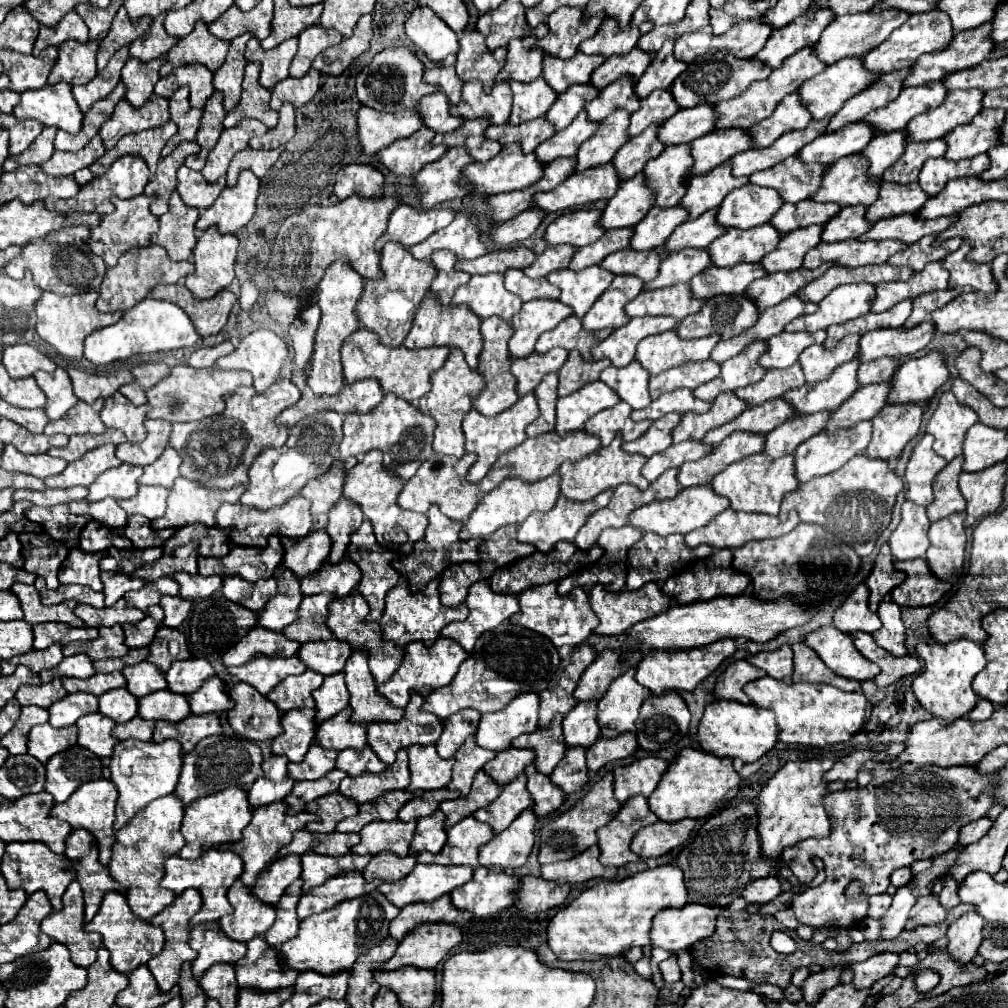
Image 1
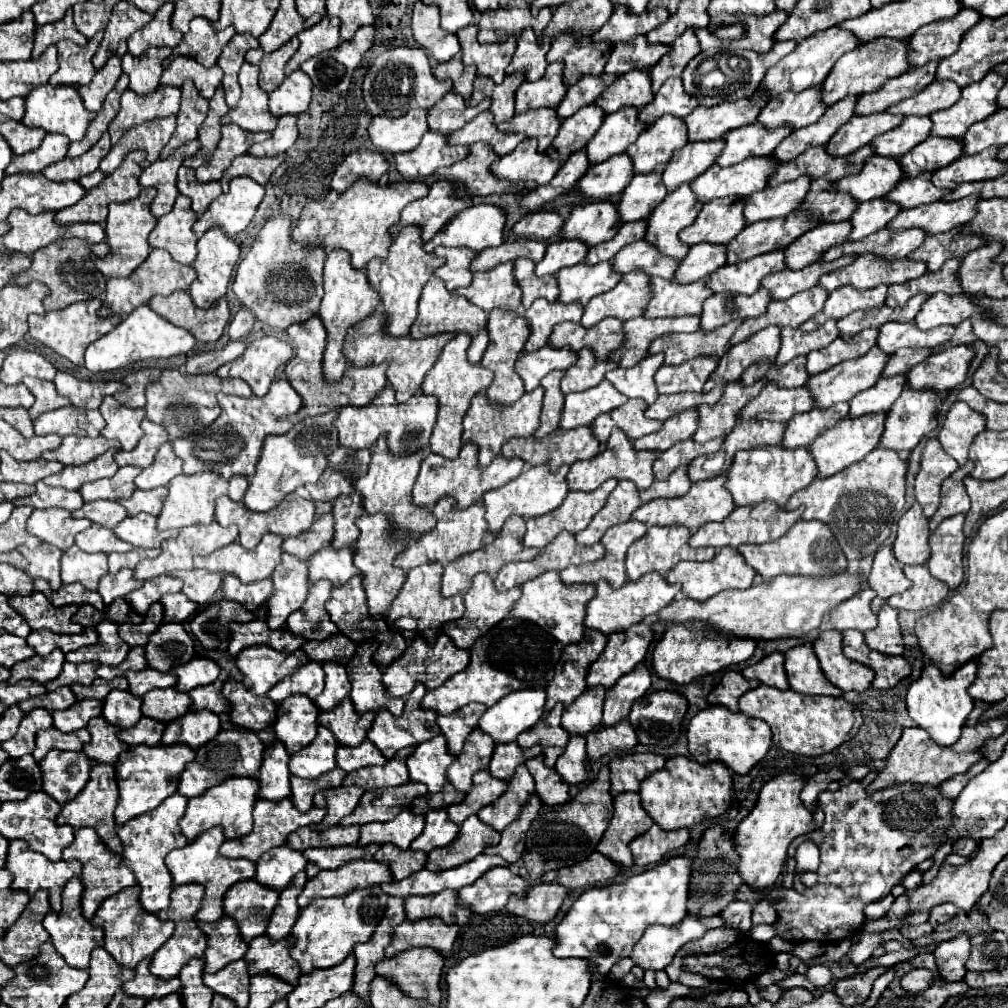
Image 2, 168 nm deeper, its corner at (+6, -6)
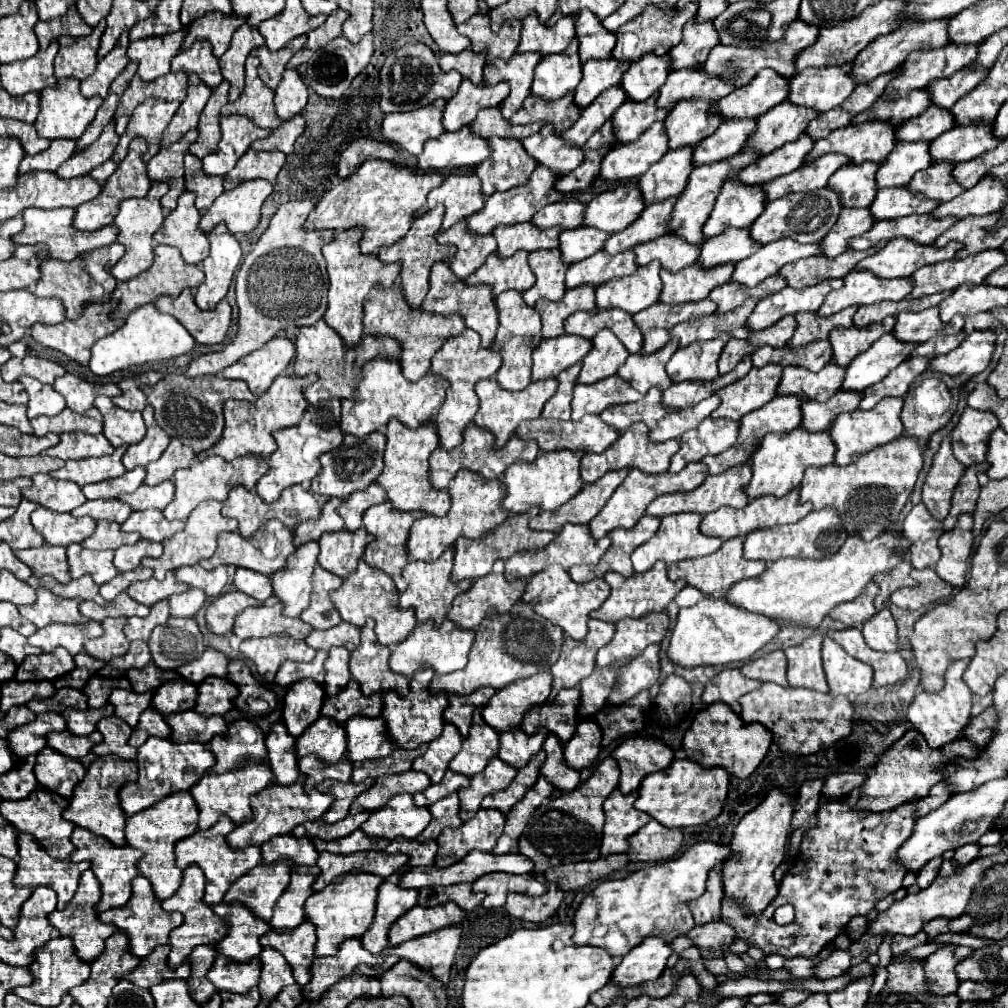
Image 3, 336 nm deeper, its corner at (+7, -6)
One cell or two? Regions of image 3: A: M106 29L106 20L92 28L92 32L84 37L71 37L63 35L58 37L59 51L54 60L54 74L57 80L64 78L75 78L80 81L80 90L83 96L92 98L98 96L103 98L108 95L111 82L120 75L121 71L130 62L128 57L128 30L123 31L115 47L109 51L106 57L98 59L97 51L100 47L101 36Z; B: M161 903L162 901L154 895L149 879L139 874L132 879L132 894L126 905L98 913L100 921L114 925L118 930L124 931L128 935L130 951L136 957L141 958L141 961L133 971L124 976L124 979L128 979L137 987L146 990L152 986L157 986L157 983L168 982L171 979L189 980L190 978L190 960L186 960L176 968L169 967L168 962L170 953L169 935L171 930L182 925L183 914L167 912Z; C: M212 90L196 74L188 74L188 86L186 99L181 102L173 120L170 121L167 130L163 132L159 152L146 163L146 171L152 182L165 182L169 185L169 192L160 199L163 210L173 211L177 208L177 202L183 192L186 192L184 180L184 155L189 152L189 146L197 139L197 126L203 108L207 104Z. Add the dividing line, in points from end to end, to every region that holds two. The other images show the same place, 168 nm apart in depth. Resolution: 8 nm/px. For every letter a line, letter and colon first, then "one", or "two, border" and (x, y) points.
A: two, border (98, 59), (94, 70), (80, 82)
B: two, border (167, 944), (155, 946), (141, 958)
C: two, border (196, 128), (189, 129), (176, 140), (166, 146), (161, 146)

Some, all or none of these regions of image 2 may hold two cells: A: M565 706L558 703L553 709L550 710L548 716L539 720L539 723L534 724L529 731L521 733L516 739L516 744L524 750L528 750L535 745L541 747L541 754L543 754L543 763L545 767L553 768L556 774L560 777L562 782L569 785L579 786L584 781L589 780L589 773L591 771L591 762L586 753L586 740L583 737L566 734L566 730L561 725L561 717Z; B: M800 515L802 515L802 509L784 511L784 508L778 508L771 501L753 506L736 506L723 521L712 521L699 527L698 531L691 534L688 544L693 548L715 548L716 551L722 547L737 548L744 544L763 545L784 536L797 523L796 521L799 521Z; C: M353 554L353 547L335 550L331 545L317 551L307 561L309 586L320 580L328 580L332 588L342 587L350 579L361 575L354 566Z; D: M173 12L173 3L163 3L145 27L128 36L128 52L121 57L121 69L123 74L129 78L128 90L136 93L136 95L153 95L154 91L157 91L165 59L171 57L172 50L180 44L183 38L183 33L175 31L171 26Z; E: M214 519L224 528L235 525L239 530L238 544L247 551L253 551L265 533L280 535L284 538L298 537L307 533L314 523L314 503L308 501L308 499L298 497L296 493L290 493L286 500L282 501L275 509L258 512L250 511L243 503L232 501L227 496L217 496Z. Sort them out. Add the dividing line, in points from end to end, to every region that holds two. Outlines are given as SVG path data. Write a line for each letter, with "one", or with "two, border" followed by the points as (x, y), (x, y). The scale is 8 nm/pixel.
A: two, border (571, 737), (555, 760), (553, 768)
B: one
C: one
D: two, border (171, 50), (167, 46), (160, 46), (148, 48), (138, 56), (127, 52)
E: one

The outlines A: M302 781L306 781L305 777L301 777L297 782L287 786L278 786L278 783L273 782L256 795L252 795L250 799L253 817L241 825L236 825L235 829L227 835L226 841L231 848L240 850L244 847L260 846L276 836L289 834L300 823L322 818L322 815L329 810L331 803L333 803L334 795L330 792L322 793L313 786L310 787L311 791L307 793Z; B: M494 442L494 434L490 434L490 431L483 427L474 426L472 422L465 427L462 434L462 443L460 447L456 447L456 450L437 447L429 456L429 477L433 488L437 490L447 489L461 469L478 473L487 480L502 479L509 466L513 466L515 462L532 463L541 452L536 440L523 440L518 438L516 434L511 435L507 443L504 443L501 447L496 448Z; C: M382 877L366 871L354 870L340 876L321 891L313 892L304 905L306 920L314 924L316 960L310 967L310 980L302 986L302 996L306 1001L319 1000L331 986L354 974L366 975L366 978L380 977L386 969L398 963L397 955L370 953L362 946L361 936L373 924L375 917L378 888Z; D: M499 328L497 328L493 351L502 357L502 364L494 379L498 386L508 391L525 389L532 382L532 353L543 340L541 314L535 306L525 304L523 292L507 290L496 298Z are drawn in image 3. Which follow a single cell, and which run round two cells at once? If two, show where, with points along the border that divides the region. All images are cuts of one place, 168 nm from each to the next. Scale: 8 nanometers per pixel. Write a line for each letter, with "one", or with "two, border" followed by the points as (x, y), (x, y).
A: one
B: one
C: two, border (359, 938), (351, 937), (344, 941), (334, 954), (317, 957)
D: one

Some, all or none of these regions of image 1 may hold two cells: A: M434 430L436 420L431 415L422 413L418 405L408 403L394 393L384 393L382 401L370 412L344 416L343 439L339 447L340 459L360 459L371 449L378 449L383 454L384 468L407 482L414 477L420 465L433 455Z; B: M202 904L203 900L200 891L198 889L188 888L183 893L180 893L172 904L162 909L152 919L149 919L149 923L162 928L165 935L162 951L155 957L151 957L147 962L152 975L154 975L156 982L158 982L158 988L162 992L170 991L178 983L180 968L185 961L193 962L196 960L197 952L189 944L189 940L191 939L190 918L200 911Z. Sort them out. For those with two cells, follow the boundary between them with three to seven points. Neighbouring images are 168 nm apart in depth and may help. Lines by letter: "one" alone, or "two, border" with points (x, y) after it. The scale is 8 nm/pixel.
A: one
B: one

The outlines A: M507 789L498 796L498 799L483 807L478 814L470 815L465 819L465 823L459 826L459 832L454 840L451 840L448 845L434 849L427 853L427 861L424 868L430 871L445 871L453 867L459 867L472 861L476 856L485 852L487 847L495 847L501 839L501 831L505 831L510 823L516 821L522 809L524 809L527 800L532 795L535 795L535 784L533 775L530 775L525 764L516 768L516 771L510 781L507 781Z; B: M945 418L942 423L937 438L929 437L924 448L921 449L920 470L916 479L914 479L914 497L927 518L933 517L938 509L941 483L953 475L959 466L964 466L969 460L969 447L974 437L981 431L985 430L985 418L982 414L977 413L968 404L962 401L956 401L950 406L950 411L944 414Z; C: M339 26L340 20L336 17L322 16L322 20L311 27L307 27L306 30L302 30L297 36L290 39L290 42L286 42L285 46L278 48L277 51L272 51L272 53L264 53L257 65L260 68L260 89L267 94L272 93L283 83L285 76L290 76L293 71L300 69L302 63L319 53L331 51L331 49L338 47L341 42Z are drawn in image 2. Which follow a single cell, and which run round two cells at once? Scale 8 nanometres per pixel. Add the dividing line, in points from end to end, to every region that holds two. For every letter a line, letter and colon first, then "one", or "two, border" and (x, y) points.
A: two, border (477, 814), (485, 824), (500, 832)
B: two, border (937, 437), (941, 448), (959, 465)
C: two, border (297, 36), (297, 48), (284, 65), (285, 75)

